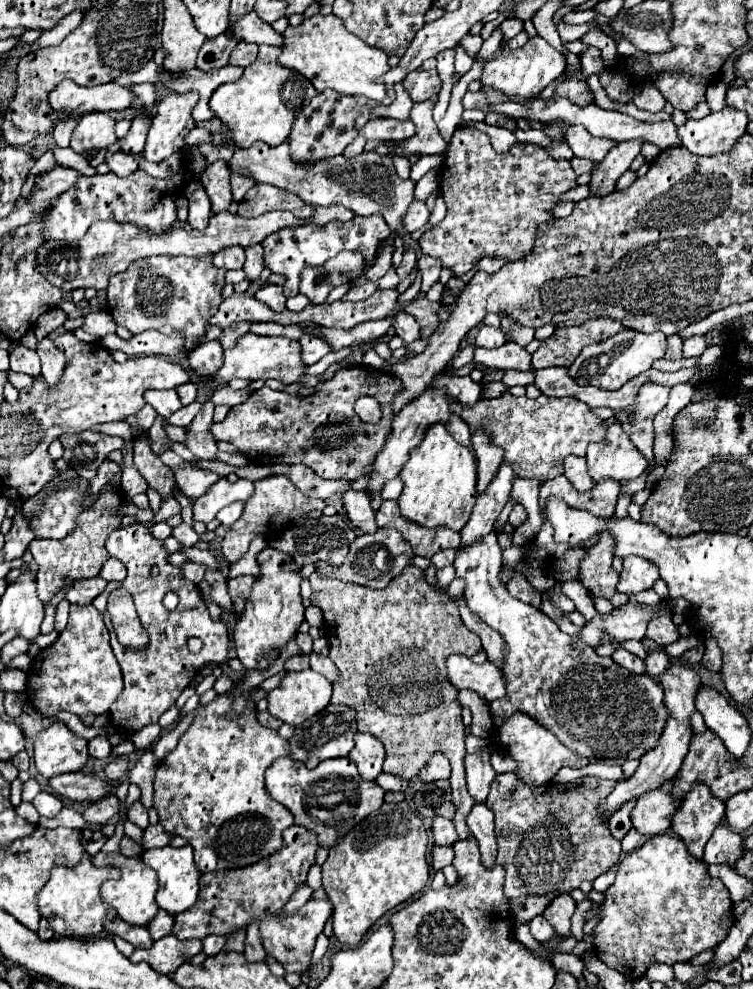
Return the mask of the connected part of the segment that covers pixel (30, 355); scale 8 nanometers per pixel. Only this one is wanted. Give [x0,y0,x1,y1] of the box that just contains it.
[11,345,41,377]

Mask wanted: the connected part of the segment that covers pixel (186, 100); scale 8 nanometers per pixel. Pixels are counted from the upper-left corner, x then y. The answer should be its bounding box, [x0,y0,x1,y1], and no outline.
[145,93,197,161]

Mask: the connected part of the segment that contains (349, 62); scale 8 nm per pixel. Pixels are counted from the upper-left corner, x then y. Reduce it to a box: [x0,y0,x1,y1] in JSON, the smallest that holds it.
[279,15,413,121]

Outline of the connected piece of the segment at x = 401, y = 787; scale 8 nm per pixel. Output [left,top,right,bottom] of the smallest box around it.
[375,773,409,791]

